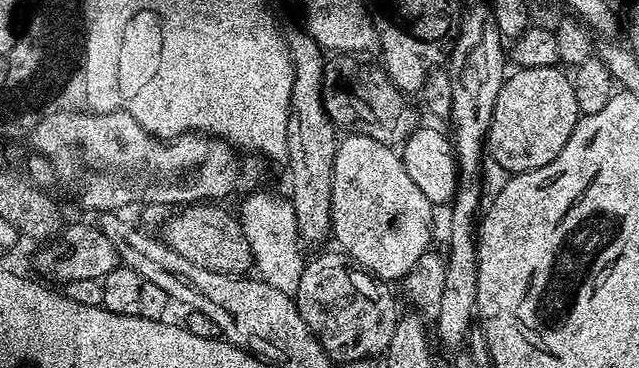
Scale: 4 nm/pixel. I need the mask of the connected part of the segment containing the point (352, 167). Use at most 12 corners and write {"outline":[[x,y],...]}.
{"outline":[[341,140],[330,177],[337,246],[382,281],[431,250],[432,205],[402,156]]}

